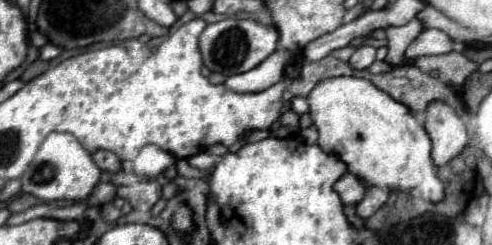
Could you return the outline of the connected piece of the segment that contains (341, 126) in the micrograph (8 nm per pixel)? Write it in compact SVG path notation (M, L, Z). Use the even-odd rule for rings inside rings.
M358 77L320 81L308 95L308 103L312 121L318 129L318 145L324 151L338 151L340 135L352 137L352 149L344 155L352 175L384 191L410 189L410 193L424 193L430 201L440 201L444 197L444 185L436 175L436 165L432 163L432 139L424 123L412 115L408 105L402 105L382 89L374 87L368 79ZM360 139L368 139L370 143L360 143Z

